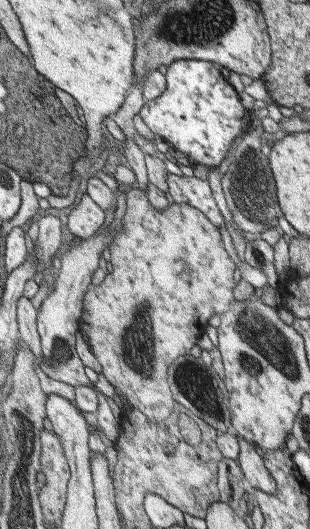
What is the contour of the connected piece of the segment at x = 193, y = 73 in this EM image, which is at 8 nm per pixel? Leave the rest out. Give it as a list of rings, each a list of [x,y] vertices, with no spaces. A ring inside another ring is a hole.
[[[182,59],[167,67],[167,90],[164,95],[147,101],[140,116],[154,134],[161,136],[176,150],[185,153],[191,160],[205,166],[222,165],[228,157],[230,147],[240,137],[244,125],[248,123],[248,113],[240,105],[238,91],[228,83],[226,77],[218,72],[214,63],[198,59]]]

